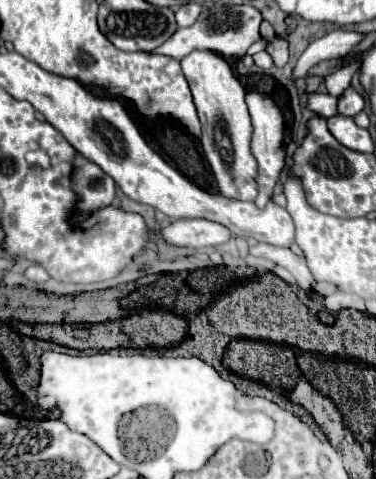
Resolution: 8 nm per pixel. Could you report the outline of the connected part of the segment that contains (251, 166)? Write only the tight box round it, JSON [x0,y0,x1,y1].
[180,51,258,201]

